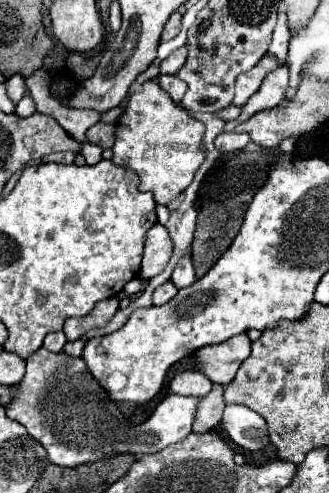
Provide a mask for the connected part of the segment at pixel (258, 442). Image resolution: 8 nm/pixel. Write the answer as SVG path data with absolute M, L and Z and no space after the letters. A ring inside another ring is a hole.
M238 404L226 406L222 424L228 436L232 438L232 442L248 452L262 450L264 446L270 444L266 420L246 406L238 406Z

